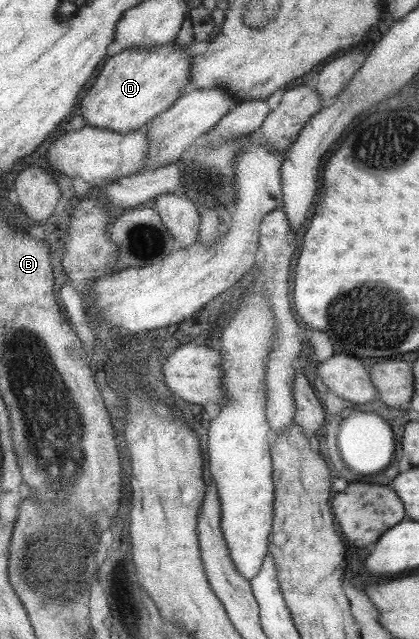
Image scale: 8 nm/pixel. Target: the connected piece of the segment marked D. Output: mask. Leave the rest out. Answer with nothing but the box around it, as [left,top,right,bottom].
[80,42,191,133]

